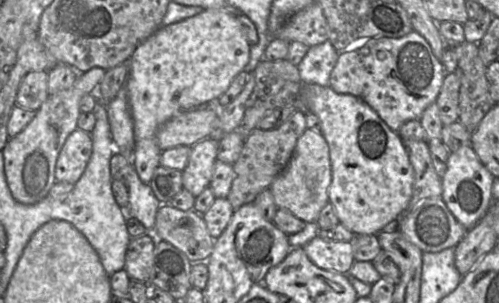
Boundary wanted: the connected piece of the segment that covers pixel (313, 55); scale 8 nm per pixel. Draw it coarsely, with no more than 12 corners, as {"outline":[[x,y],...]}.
{"outline":[[329,40],[297,65],[302,84],[329,86],[339,52]]}

